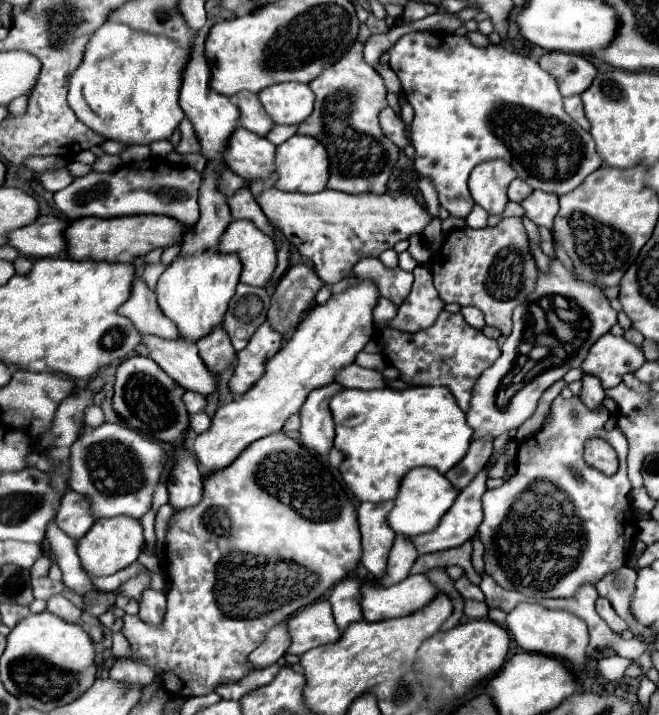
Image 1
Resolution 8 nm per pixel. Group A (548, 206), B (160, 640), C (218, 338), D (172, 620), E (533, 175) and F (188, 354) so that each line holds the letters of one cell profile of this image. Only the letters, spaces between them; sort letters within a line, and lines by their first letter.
A
B D
C
E
F

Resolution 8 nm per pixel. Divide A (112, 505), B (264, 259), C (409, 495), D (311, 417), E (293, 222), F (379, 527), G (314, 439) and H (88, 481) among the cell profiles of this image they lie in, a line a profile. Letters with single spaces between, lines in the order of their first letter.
A H
B
C
D G
E
F

